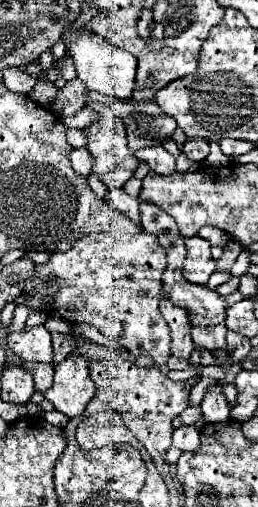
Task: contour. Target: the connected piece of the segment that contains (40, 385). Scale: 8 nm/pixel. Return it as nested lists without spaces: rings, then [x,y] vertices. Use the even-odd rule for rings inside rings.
[[[25,362],[21,364],[27,372],[31,372],[35,380],[35,392],[45,392],[53,384],[53,366],[51,364],[41,364],[41,362]]]

